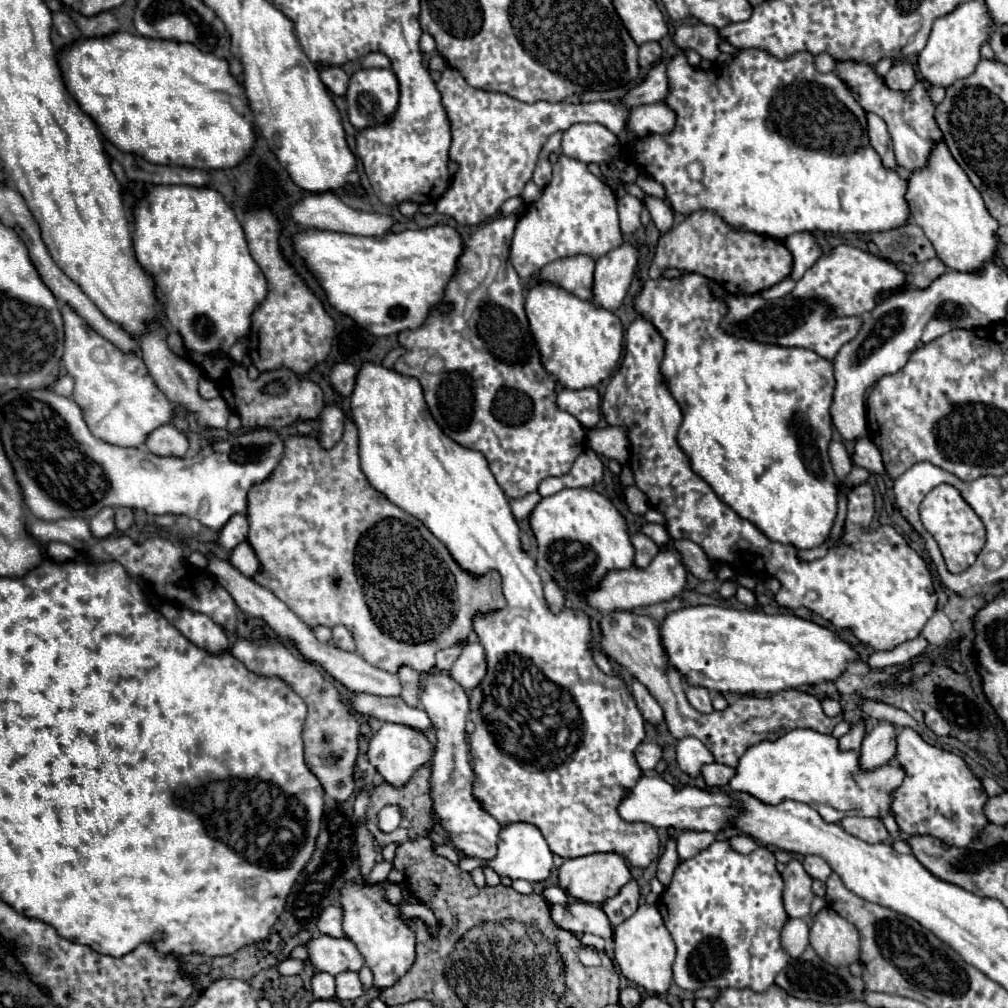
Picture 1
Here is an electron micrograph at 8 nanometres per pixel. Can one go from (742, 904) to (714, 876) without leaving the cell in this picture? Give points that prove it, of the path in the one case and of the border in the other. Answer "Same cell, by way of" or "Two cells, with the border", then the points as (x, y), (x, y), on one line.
Same cell, by way of (727, 892)

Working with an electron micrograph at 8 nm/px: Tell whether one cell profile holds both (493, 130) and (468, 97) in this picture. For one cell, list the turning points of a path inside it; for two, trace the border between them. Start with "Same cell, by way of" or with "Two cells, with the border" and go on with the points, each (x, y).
Same cell, by way of (494, 124), (486, 117)

